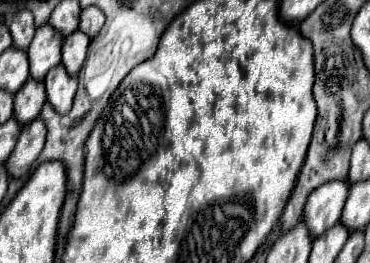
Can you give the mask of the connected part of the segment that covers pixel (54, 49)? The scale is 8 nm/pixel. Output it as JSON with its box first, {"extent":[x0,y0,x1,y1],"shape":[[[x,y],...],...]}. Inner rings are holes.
{"extent":[28,25,64,79],"shape":[[[42,25],[36,29],[36,35],[28,47],[28,61],[30,61],[30,77],[44,79],[46,73],[56,67],[62,59],[62,41],[64,37],[54,31],[50,25]]]}

